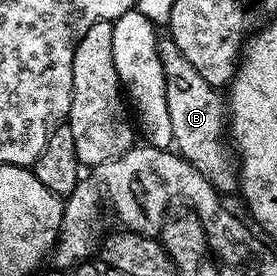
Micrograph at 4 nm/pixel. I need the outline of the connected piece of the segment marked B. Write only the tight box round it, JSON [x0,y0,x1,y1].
[158,38,240,194]

